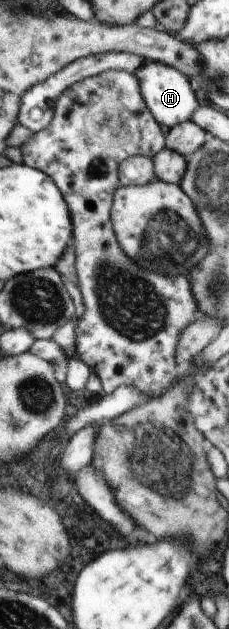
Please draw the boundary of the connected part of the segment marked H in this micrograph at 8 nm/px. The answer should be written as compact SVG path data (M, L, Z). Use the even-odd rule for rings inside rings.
M147 60L133 74L139 80L141 94L147 108L161 126L167 126L167 128L171 129L173 126L189 121L192 112L197 110L199 102L195 97L195 91L190 87L190 79L179 70L175 70L175 68L171 68L171 66L163 64L163 62Z

